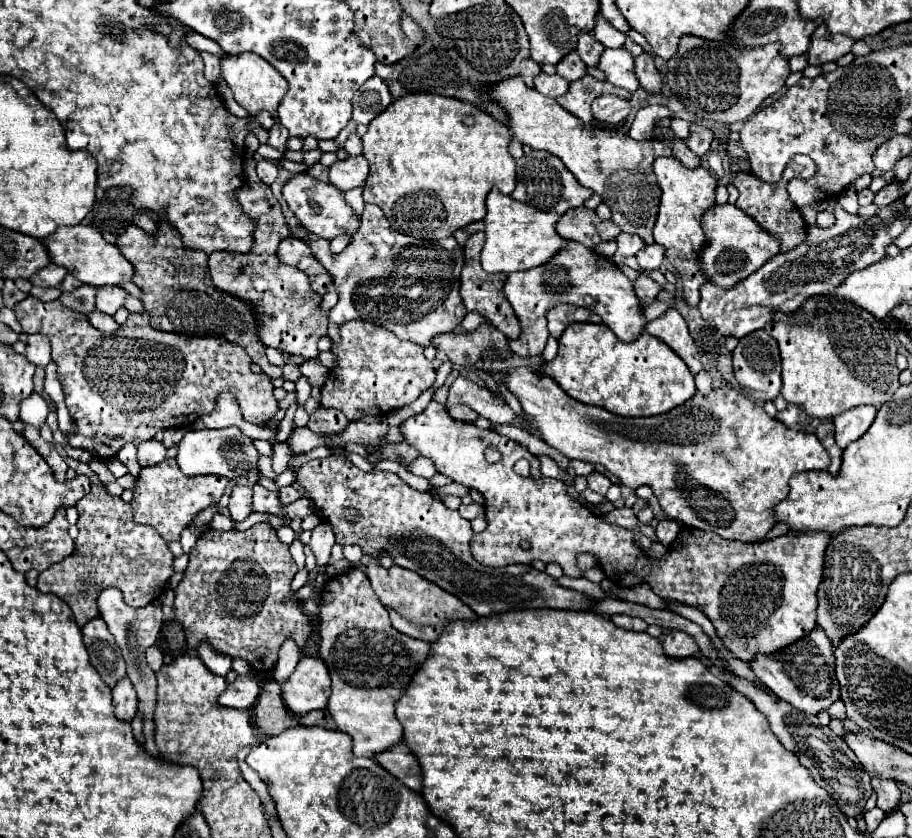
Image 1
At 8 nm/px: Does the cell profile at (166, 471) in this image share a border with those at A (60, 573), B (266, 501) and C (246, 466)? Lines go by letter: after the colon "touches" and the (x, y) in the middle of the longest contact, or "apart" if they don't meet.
A: touches (146, 524)
B: apart
C: touches (197, 475)

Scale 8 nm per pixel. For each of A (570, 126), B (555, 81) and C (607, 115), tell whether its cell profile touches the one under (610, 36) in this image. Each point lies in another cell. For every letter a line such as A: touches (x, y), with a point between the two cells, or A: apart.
A: apart
B: apart
C: apart

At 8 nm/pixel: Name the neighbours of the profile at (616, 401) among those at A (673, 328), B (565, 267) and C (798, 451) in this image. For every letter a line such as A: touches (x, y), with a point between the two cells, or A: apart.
A: touches (671, 349)
B: touches (617, 338)
C: touches (604, 407)

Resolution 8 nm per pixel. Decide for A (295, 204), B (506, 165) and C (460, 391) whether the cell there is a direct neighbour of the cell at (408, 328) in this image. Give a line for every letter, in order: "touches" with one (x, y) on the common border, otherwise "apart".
A: touches (318, 237)
B: touches (404, 233)
C: apart

